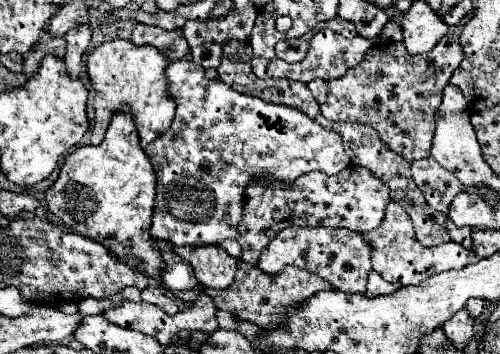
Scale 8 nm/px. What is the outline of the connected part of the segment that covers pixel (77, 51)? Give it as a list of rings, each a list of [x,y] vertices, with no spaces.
[[[82,25],[80,29],[70,29],[64,39],[66,39],[66,55],[64,55],[64,63],[68,67],[68,75],[72,79],[80,77],[80,69],[82,69],[82,55],[88,49],[92,37],[92,29],[88,25]]]

